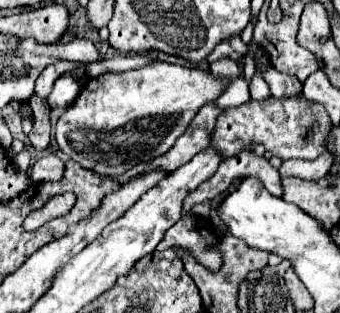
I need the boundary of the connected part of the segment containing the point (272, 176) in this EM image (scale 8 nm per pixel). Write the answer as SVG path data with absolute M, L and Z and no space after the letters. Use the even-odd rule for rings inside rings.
M241 151L235 157L221 161L217 171L213 173L213 179L207 179L205 183L201 183L201 187L197 187L197 191L189 193L183 203L183 213L189 215L189 209L193 205L217 197L239 177L259 177L271 195L283 195L279 171L269 163L269 159L265 159L263 155L255 155L253 151Z

